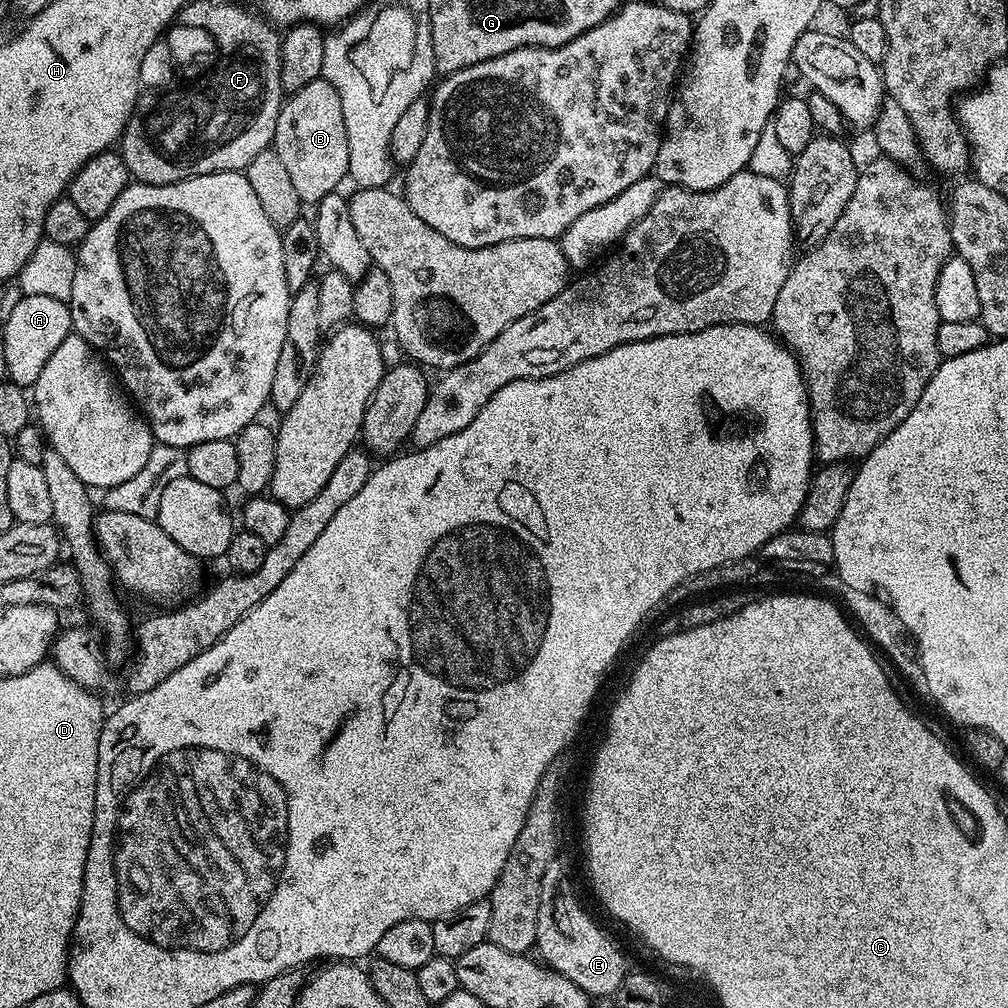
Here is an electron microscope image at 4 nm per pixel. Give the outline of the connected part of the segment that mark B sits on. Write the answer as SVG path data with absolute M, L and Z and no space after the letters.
M321 78L314 82L309 82L306 86L302 86L302 90L291 93L280 106L280 113L278 114L278 122L276 123L272 142L278 158L282 158L282 163L286 165L286 171L290 173L290 183L294 185L294 190L298 190L298 198L301 202L305 205L315 206L320 203L322 198L326 198L326 194L337 191L341 187L339 184L345 183L348 174L348 163L350 162L350 146L346 138L346 122L342 118L342 102L338 102L338 90L334 90L334 86L330 86L328 80Z

